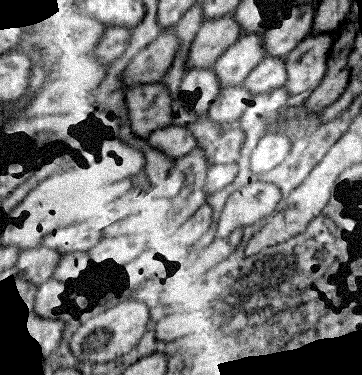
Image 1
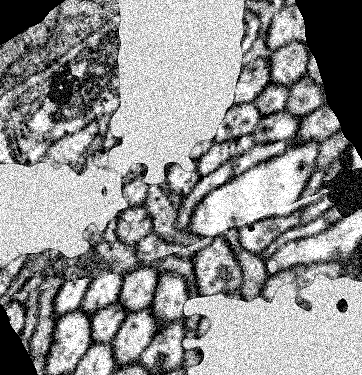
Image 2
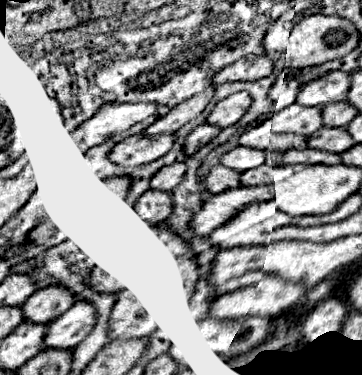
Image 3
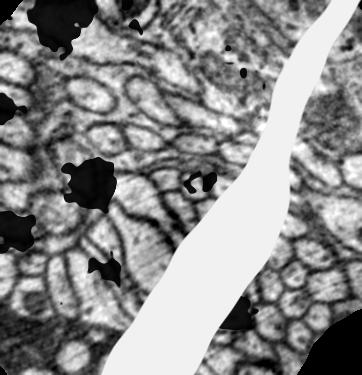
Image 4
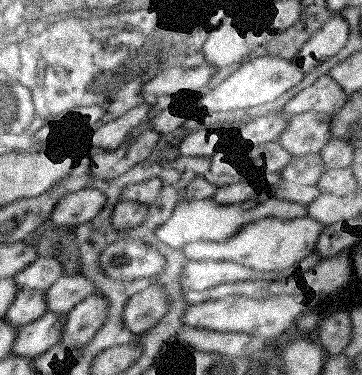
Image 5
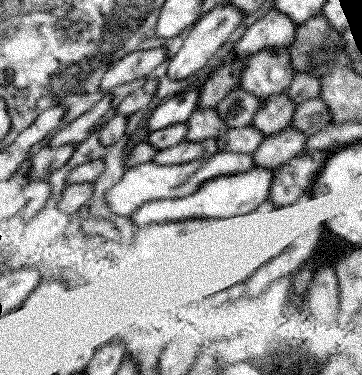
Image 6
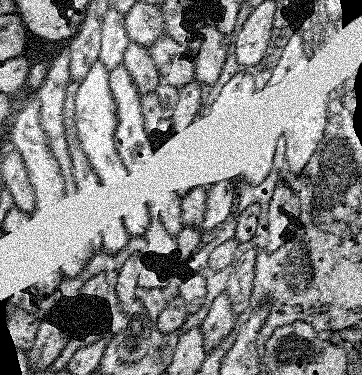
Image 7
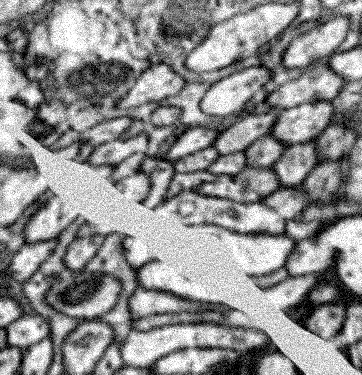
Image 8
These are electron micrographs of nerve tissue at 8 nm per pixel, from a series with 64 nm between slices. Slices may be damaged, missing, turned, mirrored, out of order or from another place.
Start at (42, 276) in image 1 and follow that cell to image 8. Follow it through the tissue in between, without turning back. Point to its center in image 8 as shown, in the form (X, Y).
(291, 170)

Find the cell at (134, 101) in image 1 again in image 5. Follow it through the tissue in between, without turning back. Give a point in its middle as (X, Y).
(143, 310)

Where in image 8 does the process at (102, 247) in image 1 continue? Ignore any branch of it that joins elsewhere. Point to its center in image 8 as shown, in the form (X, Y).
(228, 165)

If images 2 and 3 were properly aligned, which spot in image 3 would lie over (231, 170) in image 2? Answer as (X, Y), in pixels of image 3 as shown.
(283, 156)

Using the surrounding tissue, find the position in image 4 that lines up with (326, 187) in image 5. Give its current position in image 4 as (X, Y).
(282, 326)

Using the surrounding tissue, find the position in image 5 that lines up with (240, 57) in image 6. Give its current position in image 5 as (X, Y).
(277, 119)

